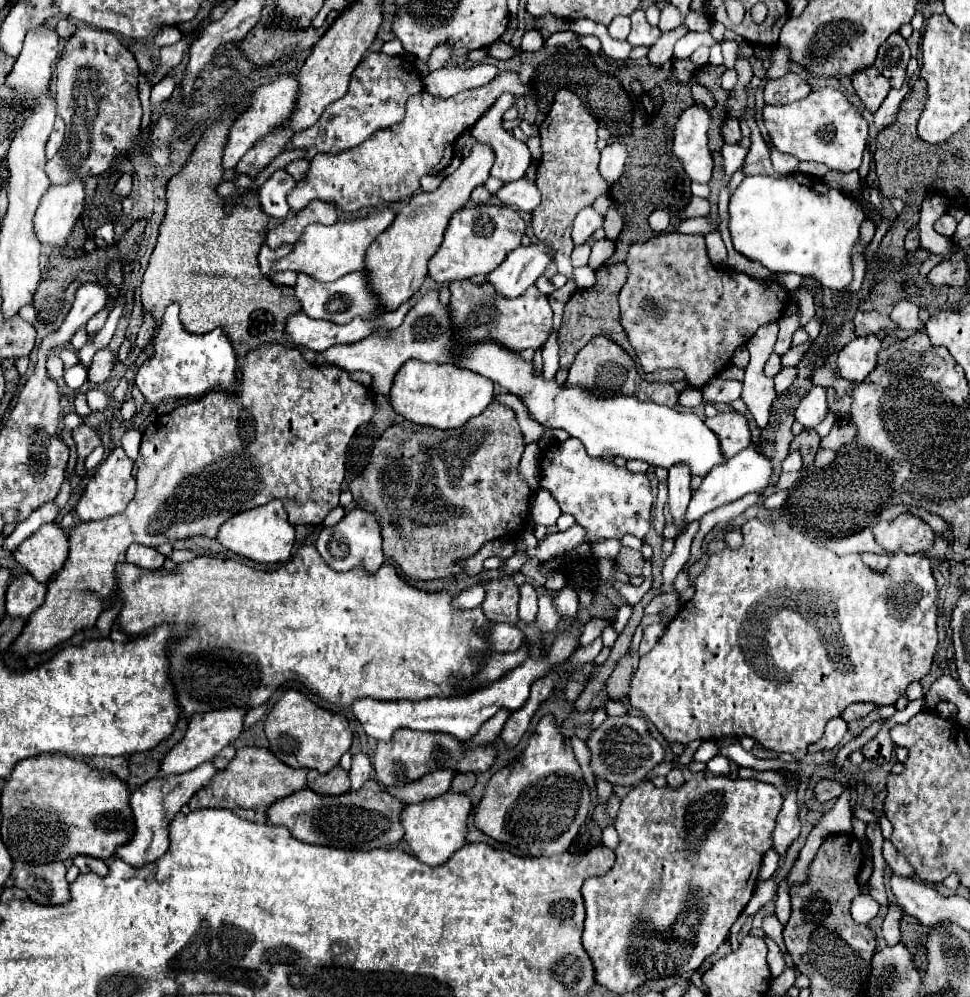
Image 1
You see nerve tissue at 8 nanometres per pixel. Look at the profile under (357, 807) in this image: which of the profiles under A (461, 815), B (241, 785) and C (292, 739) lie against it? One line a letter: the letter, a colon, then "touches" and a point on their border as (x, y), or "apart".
A: touches (401, 823)
B: touches (281, 798)
C: apart

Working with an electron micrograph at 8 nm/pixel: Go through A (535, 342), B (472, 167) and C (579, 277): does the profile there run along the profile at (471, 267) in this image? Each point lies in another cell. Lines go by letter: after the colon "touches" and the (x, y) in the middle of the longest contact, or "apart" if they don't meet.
A: touches (458, 280)
B: touches (443, 236)
C: apart

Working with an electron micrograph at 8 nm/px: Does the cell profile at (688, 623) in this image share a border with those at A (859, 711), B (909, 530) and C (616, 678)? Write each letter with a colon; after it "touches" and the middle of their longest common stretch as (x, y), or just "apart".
A: touches (858, 702)
B: touches (908, 553)
C: touches (631, 678)

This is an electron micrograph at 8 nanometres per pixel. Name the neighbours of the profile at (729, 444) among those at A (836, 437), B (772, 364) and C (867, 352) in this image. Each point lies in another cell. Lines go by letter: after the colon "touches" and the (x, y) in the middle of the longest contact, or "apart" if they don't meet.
A: apart
B: apart
C: apart

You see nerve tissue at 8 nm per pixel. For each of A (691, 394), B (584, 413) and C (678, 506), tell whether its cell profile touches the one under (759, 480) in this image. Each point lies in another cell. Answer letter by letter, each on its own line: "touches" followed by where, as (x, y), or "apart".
A: apart
B: touches (714, 466)
C: touches (687, 508)

